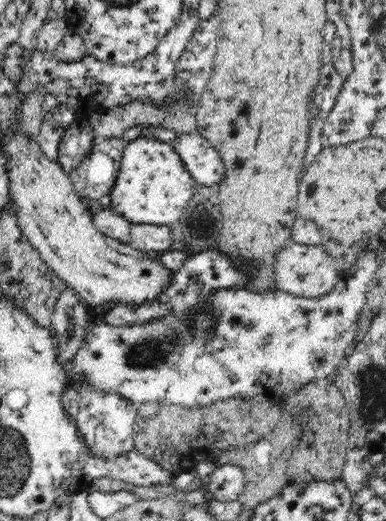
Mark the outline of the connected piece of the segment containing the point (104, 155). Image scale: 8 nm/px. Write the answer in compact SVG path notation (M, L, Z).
M122 138L95 140L91 152L81 165L70 173L74 190L79 196L102 199L115 185L126 143Z

